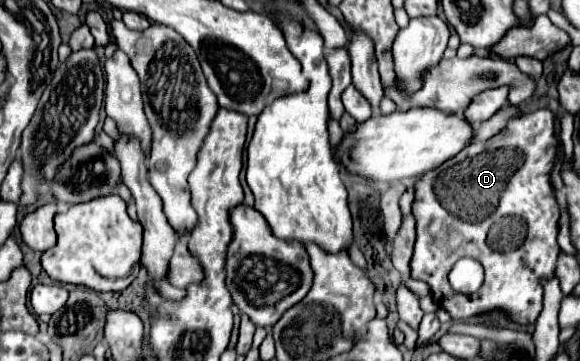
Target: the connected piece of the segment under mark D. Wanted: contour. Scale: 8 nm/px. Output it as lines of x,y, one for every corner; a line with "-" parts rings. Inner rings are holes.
538,109
534,113
520,115
508,123
508,127
486,141
478,141
462,149
458,155
438,165
436,169
416,177
414,181
414,203
412,215
416,219
416,247
410,261
412,279
426,281
432,291
432,299
438,307
444,307
452,319
468,319
470,315
504,309
516,323
534,323
542,311
542,287
544,281
554,277
554,259
558,257
558,217
560,209
554,199
554,189
550,185
550,167
554,159
556,139
554,139
554,113
550,109
-
508,221
510,229
500,229
498,243
488,243
490,229
496,223
-
472,257
484,267
484,283
472,295
456,293
448,283
448,273
452,265
462,259

